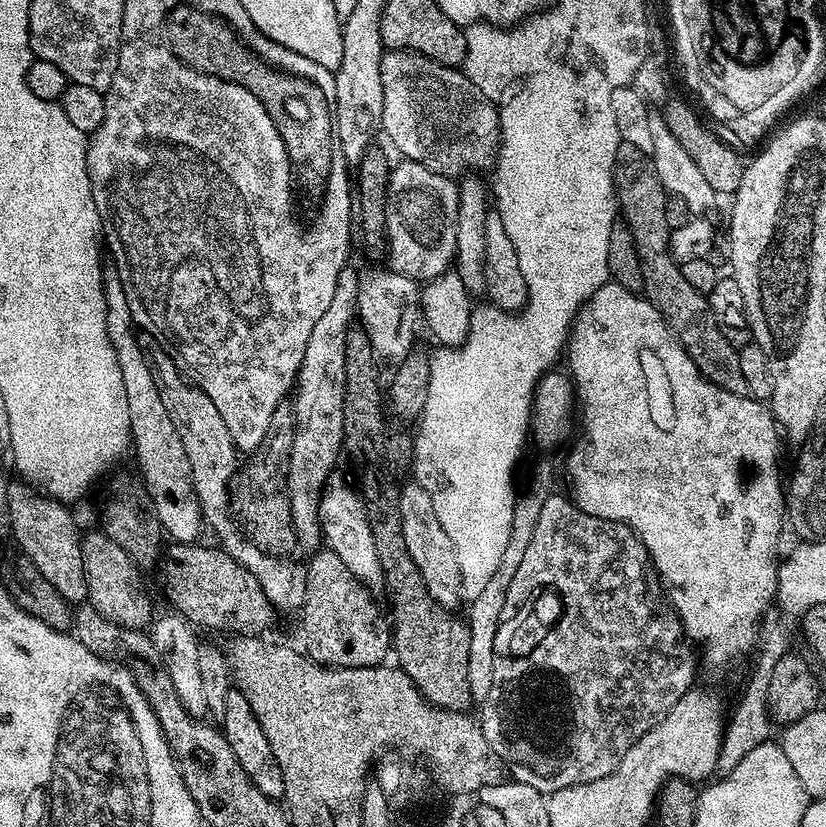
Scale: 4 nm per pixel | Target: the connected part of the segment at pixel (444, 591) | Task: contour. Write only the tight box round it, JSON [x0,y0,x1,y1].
[399,478,464,610]

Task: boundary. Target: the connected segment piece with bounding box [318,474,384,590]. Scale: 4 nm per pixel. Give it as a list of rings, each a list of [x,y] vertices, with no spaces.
[[[340,474],[328,477],[328,483],[324,485],[324,492],[320,496],[318,518],[327,551],[338,554],[338,558],[342,558],[342,563],[346,565],[346,570],[350,570],[350,574],[354,574],[369,590],[379,589],[384,583],[384,574],[374,546],[366,506],[360,492],[355,487],[351,488]]]

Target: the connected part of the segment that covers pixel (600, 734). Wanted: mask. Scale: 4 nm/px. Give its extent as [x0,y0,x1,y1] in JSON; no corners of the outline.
[478,494,696,794]

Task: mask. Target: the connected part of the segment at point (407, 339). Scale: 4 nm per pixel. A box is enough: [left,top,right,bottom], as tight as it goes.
[358,266,422,362]

